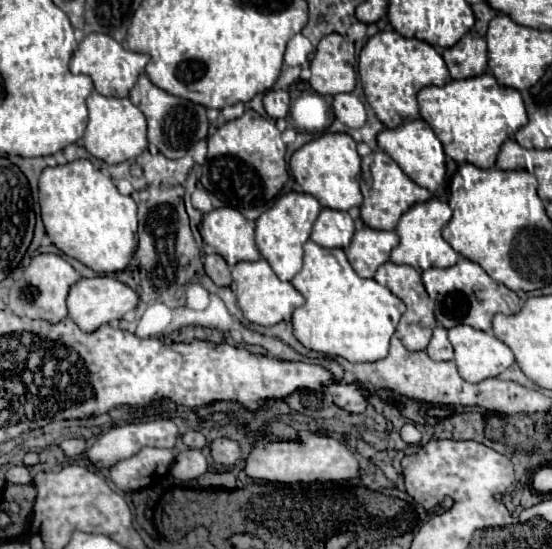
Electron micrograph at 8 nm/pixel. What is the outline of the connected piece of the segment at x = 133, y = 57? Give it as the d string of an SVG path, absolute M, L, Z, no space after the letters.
M90 32L90 34L84 36L82 42L78 42L78 48L76 48L76 52L72 54L72 60L70 60L70 70L74 74L90 76L92 82L94 82L94 90L100 92L102 96L126 98L130 88L136 84L138 76L144 72L144 66L148 64L148 60L150 58L146 54L126 50L120 42L116 42L108 34Z

